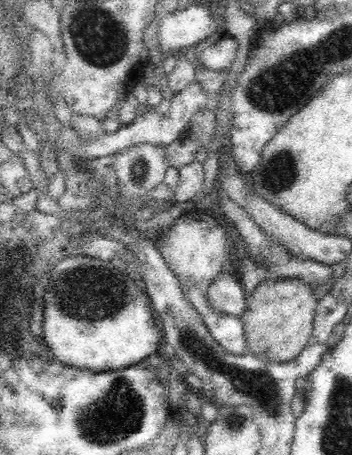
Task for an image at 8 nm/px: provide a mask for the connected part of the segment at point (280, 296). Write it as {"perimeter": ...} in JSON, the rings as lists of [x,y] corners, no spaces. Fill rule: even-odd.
{"perimeter":[[[267,279],[261,285],[258,285],[253,293],[247,295],[246,308],[240,320],[243,322],[248,353],[252,353],[255,357],[267,363],[285,363],[295,359],[308,344],[307,341],[313,333],[314,309],[318,302],[313,291],[314,288],[311,285],[306,285],[306,283],[297,279],[277,279],[275,281]]]}

